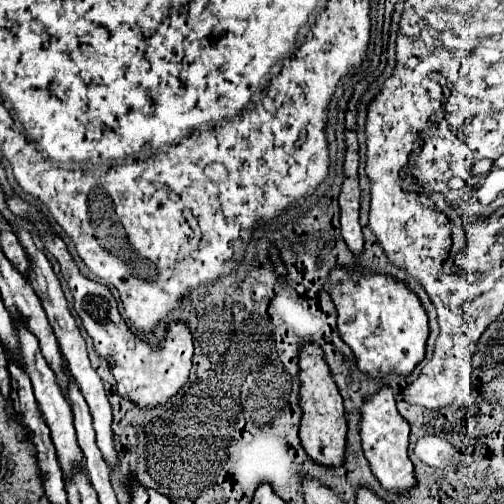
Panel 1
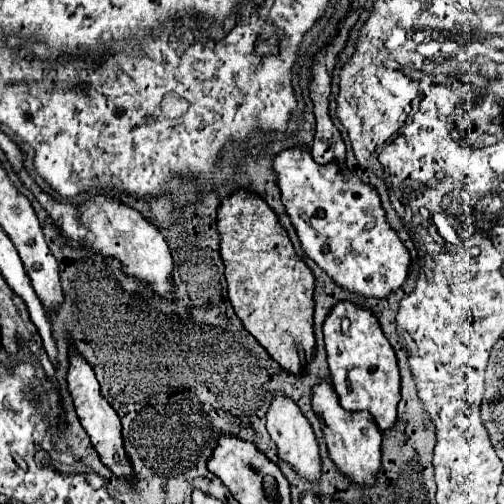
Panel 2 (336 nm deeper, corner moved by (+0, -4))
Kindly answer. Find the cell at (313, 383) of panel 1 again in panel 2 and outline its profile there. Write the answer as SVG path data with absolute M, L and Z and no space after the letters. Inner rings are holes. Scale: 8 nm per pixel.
M234 190L218 206L220 256L228 282L228 298L244 328L282 364L298 374L314 352L314 274L296 254L274 210L250 190Z

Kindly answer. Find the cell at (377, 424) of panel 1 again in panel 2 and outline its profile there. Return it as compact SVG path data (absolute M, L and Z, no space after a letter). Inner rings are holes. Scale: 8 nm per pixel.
M338 302L330 308L324 324L324 342L330 378L346 410L368 410L380 430L388 430L396 422L396 406L400 402L400 374L396 354L386 340L372 310L352 302Z

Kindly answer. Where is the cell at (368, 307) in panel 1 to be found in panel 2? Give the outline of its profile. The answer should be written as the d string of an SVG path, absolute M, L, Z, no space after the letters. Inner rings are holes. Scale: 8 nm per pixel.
M288 148L276 154L274 172L276 172L276 184L282 192L282 202L300 236L306 254L328 276L332 276L336 284L340 284L346 290L374 298L386 298L390 292L398 290L404 284L410 266L410 254L402 244L402 240L398 238L398 234L388 224L380 196L372 184L362 182L348 168L346 170L338 168L338 164L318 166L312 154L306 152L304 148Z

